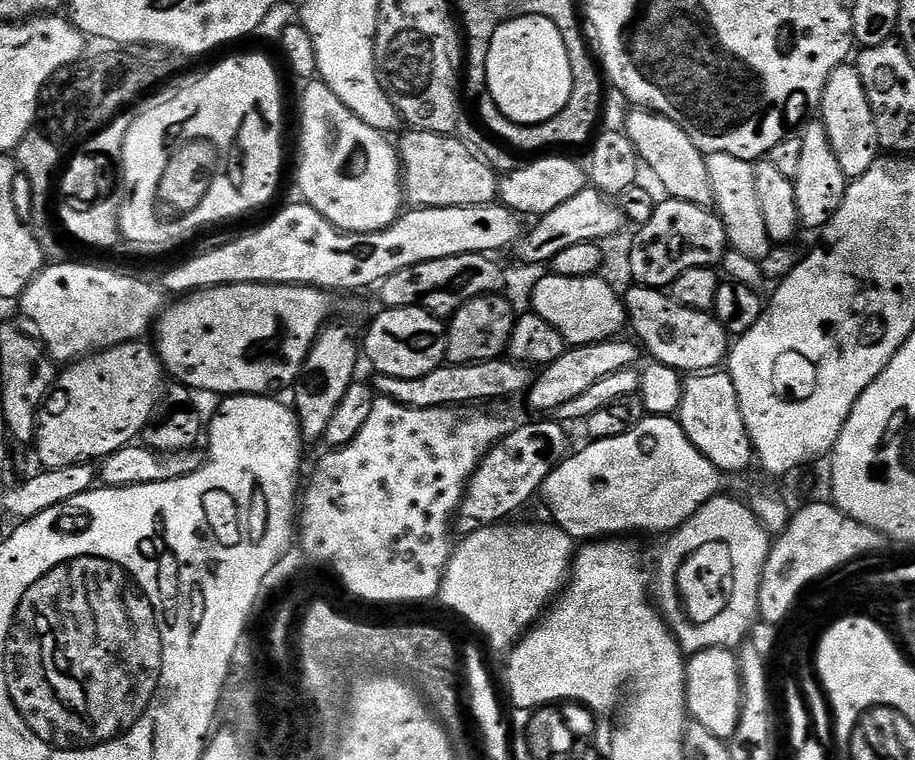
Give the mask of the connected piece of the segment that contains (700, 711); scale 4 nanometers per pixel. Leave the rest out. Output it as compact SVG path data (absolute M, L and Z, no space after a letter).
M707 648L691 653L684 678L686 712L695 723L706 726L710 734L725 742L731 741L740 721L740 661L731 648Z

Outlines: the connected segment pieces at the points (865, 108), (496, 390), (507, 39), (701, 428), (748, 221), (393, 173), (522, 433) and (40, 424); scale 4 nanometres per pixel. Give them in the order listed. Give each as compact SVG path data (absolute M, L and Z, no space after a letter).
M851 63L841 64L834 70L834 74L830 74L818 116L830 138L830 146L834 150L834 156L838 158L838 166L842 166L844 175L855 178L866 174L866 170L876 164L882 149L878 142L874 114L870 110L870 102L862 86L860 71Z
M511 358L483 360L473 364L443 363L422 378L394 378L373 375L370 383L379 395L390 398L407 408L450 408L460 404L476 404L479 400L504 400L507 396L527 393L534 381L534 372L527 364Z
M523 16L498 26L490 42L484 79L487 95L515 124L541 124L554 118L570 102L572 93L572 63L558 26L545 16Z
M724 370L697 372L684 382L678 419L686 438L722 473L744 472L752 464L754 449L742 418L736 382Z
M707 154L706 170L710 174L710 186L714 186L714 208L728 235L728 247L745 258L761 262L774 247L770 234L766 234L766 218L762 218L762 206L758 203L758 189L754 186L753 161L734 158L734 154Z
M308 82L303 85L304 93L300 96L300 169L296 172L296 180L300 183L300 192L303 203L314 206L314 210L318 210L318 214L322 214L322 218L326 218L334 226L338 226L344 232L377 232L378 230L386 230L386 226L390 226L402 214L406 201L404 198L404 185L402 183L402 173L400 170L400 158L397 149L394 147L385 133L374 130L374 126L366 126L366 122L362 122L362 118L358 118L350 111L337 96L330 90L330 86L326 86L323 82Z
M540 418L537 424L524 424L513 427L512 433L504 436L497 444L493 444L484 459L480 461L480 467L468 480L468 487L464 490L464 497L460 499L460 510L454 517L454 524L461 533L477 532L483 528L491 528L507 521L532 495L534 497L541 491L543 483L551 474L557 464L563 463L569 455L568 436L564 433L565 425L552 418Z
M144 342L116 344L65 368L36 418L34 449L45 469L100 462L119 448L129 447L143 433L166 384L160 357Z

